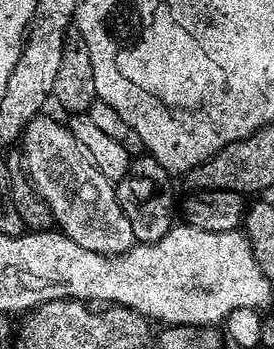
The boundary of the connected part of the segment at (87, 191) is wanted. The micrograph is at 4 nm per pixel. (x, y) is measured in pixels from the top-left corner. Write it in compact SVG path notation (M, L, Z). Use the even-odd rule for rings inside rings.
M39 115L29 121L20 138L20 146L22 145L20 156L34 192L48 203L57 228L76 243L80 243L80 247L88 247L90 251L111 255L127 253L136 242L132 235L132 223L128 223L120 207L115 186L99 171L96 163L92 163L88 151L84 151L80 143L76 143L76 135L72 135L69 124L62 122L61 125L56 118L46 116Z

